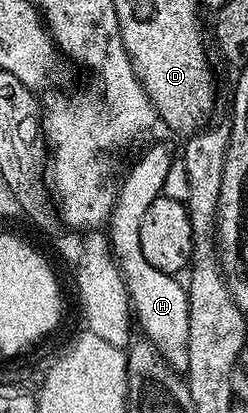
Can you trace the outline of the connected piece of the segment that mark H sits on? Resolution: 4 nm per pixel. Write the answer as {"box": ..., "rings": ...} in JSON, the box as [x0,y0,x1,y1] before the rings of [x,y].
{"box":[108,144,190,374],"rings":[[[154,144],[127,170],[126,177],[120,180],[116,188],[108,221],[108,237],[110,250],[126,284],[137,327],[146,331],[143,332],[145,339],[151,340],[163,358],[182,374],[188,366],[190,293],[183,281],[182,284],[178,281],[177,275],[156,270],[156,266],[152,266],[152,262],[144,258],[144,249],[140,247],[140,225],[144,223],[144,214],[148,214],[148,206],[152,206],[152,202],[163,195],[165,178],[175,160],[175,149],[173,152],[166,144]]]}

